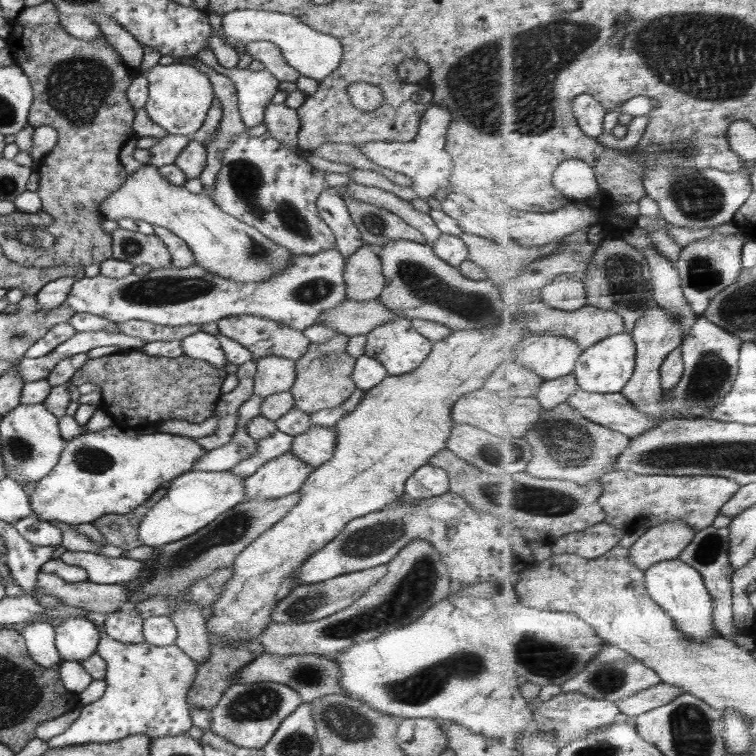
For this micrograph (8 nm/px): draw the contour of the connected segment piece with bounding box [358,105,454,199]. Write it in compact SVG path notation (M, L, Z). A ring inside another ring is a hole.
M429 105L421 116L419 131L411 142L368 142L368 144L358 145L358 149L374 164L408 176L414 182L412 188L416 196L422 199L436 197L440 190L446 190L446 194L449 195L454 193L454 187L450 183L454 163L450 154L445 150L445 134L448 124L450 124L450 112L446 110L446 107Z

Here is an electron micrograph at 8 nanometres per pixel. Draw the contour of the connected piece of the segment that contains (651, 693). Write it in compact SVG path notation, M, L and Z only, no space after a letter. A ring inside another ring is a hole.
M663 683L619 701L617 704L633 720L641 714L672 704L684 694L685 692L680 686Z

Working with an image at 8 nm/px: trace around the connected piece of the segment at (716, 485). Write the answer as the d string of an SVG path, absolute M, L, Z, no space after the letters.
M623 470L612 471L601 480L604 485L603 495L600 497L599 503L603 506L603 509L607 512L605 521L610 524L616 525L618 528L626 528L630 531L632 528L644 528L647 526L648 529L652 529L654 526L660 526L661 524L666 524L667 522L674 522L675 520L685 520L688 524L691 524L692 528L696 528L698 532L702 532L707 528L710 528L715 524L715 519L718 519L723 512L724 506L728 504L728 501L734 498L735 494L742 488L742 485L735 480L728 477L722 477L720 475L716 476L666 476L666 475L652 475L646 476L644 474L636 474L636 472L624 472Z

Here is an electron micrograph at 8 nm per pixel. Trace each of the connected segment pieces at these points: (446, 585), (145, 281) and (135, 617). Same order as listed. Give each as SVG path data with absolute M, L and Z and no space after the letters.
M410 541L386 564L388 572L376 584L357 598L348 608L324 619L306 623L272 623L259 636L267 654L279 656L338 654L352 643L368 642L384 632L403 628L418 620L432 605L450 596L449 568L426 541Z
M328 249L313 255L292 255L291 262L278 278L266 280L264 284L240 284L228 278L220 278L200 265L188 268L158 268L151 270L144 276L130 274L124 278L112 279L103 275L94 278L83 277L76 280L64 304L75 312L90 313L110 319L112 322L126 322L127 320L147 320L162 326L182 326L183 324L206 324L218 321L232 315L252 315L275 320L282 325L303 331L313 324L321 324L319 316L338 306L346 299L346 283L344 283L344 267L346 257L336 249Z
M129 604L107 615L104 622L106 634L124 644L138 644L144 641L142 617L135 605Z

